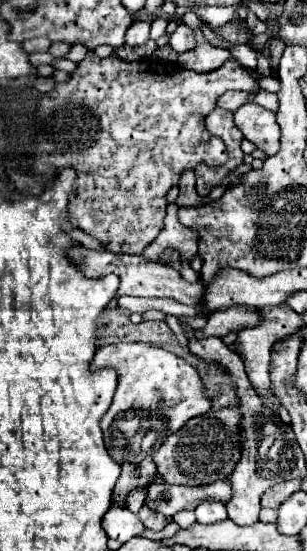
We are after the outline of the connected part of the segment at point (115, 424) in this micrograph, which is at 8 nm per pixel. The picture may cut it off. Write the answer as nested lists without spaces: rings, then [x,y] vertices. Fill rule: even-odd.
[[[115,343],[99,347],[91,369],[115,367],[119,373],[119,385],[113,403],[105,417],[101,419],[101,429],[109,455],[121,463],[121,443],[123,447],[135,451],[137,455],[153,455],[157,447],[175,431],[179,431],[191,417],[203,415],[211,409],[209,395],[205,395],[205,385],[199,371],[153,343]]]

